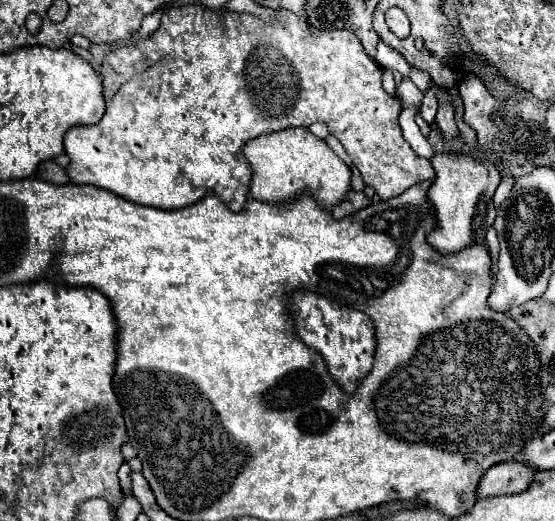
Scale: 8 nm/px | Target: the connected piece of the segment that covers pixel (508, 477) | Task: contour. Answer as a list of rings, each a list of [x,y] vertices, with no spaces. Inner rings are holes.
[[[501,462],[481,478],[477,486],[477,496],[487,498],[487,496],[499,496],[499,494],[515,494],[523,492],[529,488],[535,476],[535,468],[529,468],[529,464],[521,462]]]

